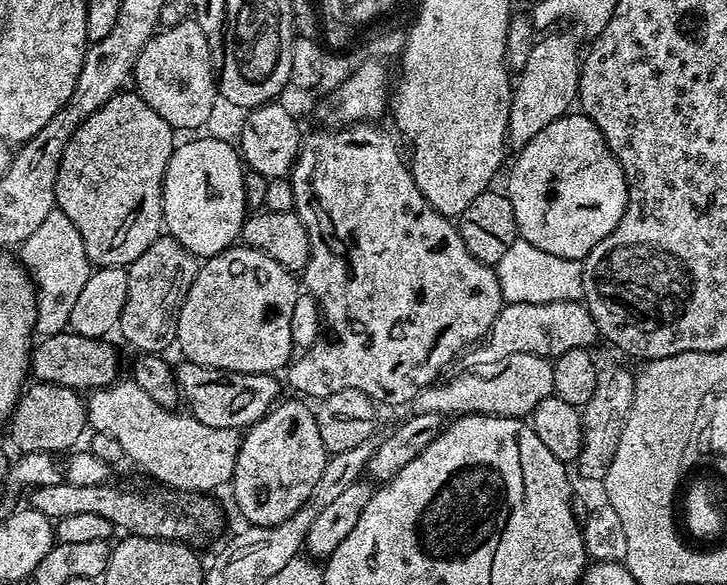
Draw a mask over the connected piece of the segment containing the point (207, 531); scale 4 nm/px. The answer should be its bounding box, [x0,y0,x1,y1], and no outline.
[30,482,224,546]

